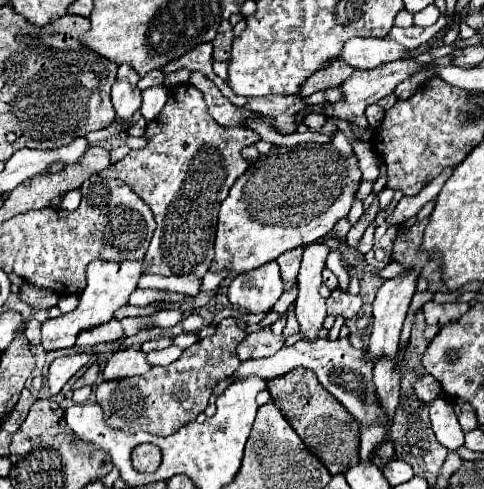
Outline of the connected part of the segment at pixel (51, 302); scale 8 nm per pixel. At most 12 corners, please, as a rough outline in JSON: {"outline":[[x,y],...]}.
{"outline":[[23,284],[19,298],[33,308],[51,308],[59,294]]}

